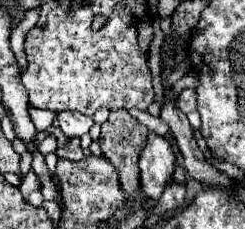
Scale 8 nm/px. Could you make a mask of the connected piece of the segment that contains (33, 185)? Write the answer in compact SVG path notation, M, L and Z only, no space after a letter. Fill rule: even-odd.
M32 169L20 179L20 191L22 191L22 195L24 195L24 199L28 199L28 195L32 193L32 191L38 191L40 189L40 183L38 183L38 177L36 175L32 175Z

